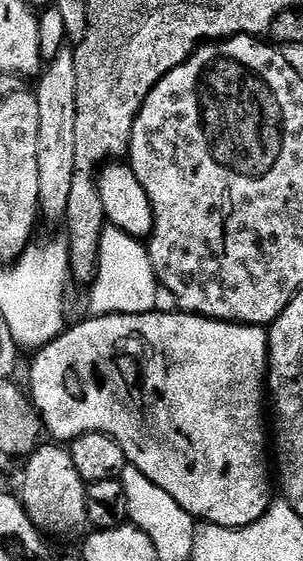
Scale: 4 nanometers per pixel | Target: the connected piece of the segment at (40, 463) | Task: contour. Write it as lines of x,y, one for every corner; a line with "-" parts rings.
44,443
30,454
25,465
22,491
18,495
25,513
34,525
45,534
62,537
74,535
84,527
87,528
87,484
80,479
69,450
56,443

